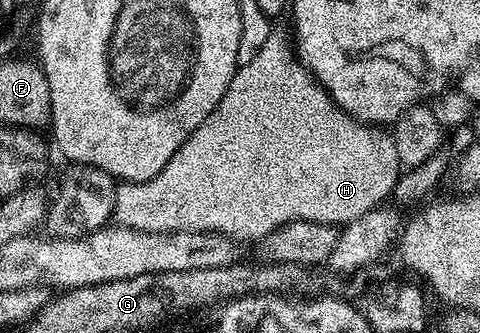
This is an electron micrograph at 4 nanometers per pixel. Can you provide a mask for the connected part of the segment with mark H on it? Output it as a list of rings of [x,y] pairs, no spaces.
[[[275,29],[264,40],[264,48],[252,60],[241,63],[232,80],[228,84],[228,92],[216,104],[216,108],[180,144],[180,148],[164,164],[164,168],[155,178],[147,182],[122,182],[114,191],[114,213],[113,221],[119,226],[126,226],[130,230],[139,230],[140,232],[152,232],[153,234],[175,234],[176,232],[216,232],[229,238],[237,240],[239,243],[253,243],[262,238],[268,232],[280,228],[289,222],[296,220],[308,220],[309,222],[319,222],[329,226],[341,227],[347,222],[355,222],[357,218],[362,218],[370,210],[377,210],[383,205],[385,198],[389,199],[394,192],[394,185],[400,173],[400,163],[396,152],[392,148],[392,138],[389,133],[381,134],[381,129],[375,128],[370,124],[363,124],[357,118],[346,114],[335,104],[332,96],[325,88],[315,82],[310,71],[298,61],[297,57],[291,56],[292,42],[282,30]]]

